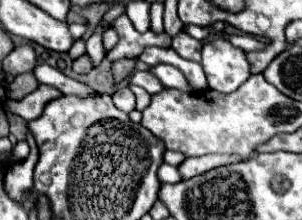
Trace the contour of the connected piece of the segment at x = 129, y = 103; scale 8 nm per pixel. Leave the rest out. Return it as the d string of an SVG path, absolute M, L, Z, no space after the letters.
M121 88L113 94L113 104L123 112L131 112L135 108L135 94L129 88Z

